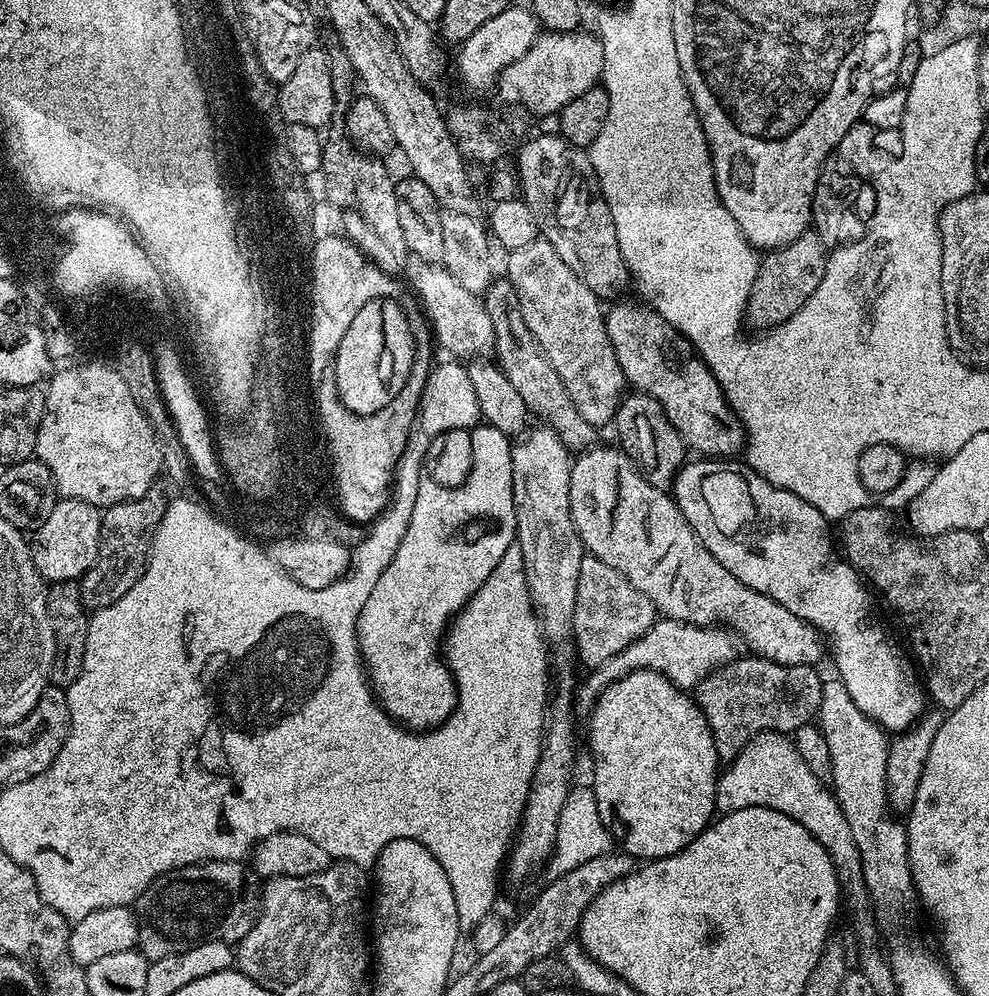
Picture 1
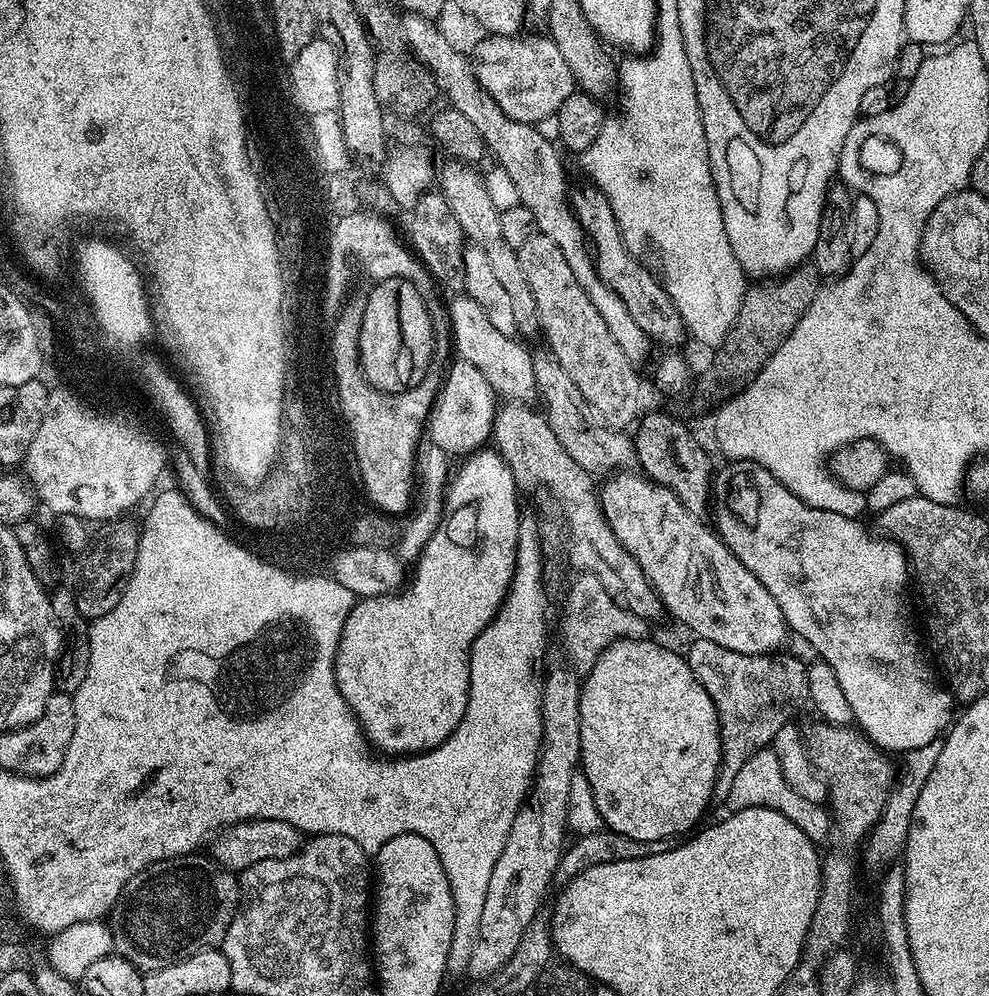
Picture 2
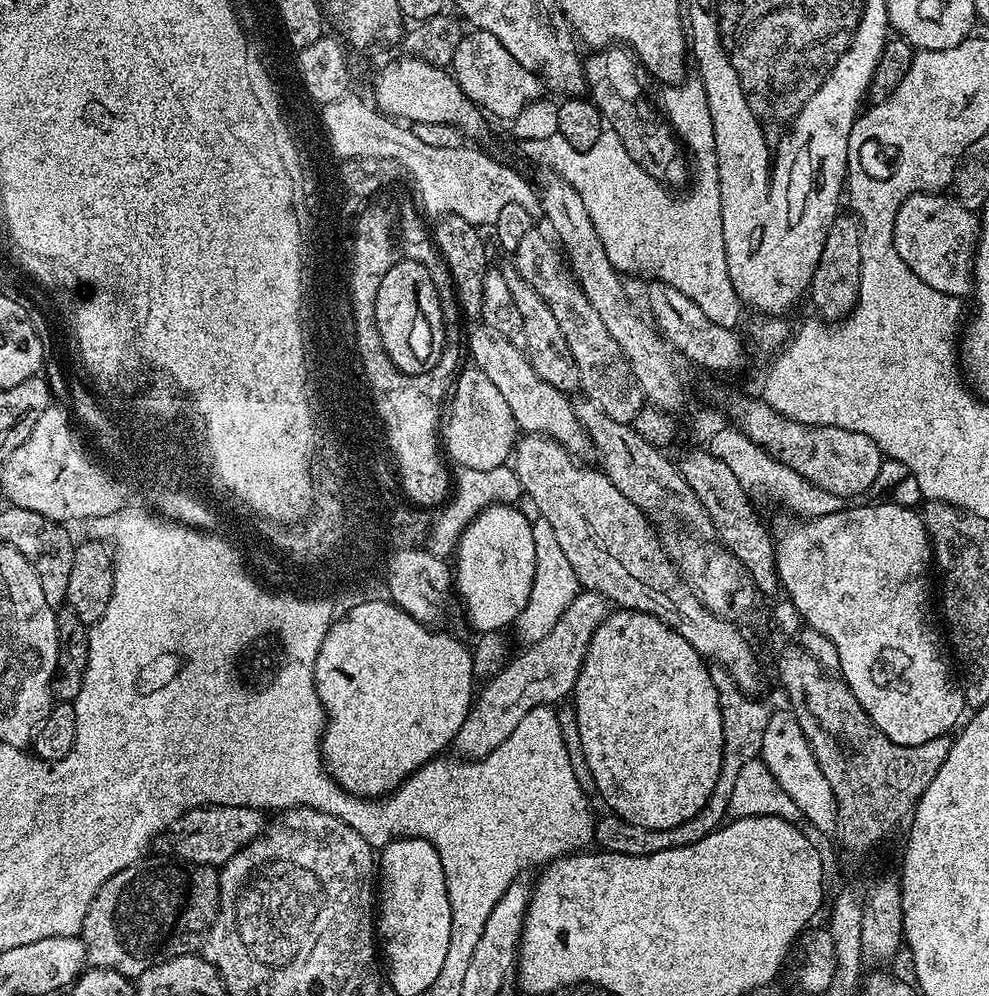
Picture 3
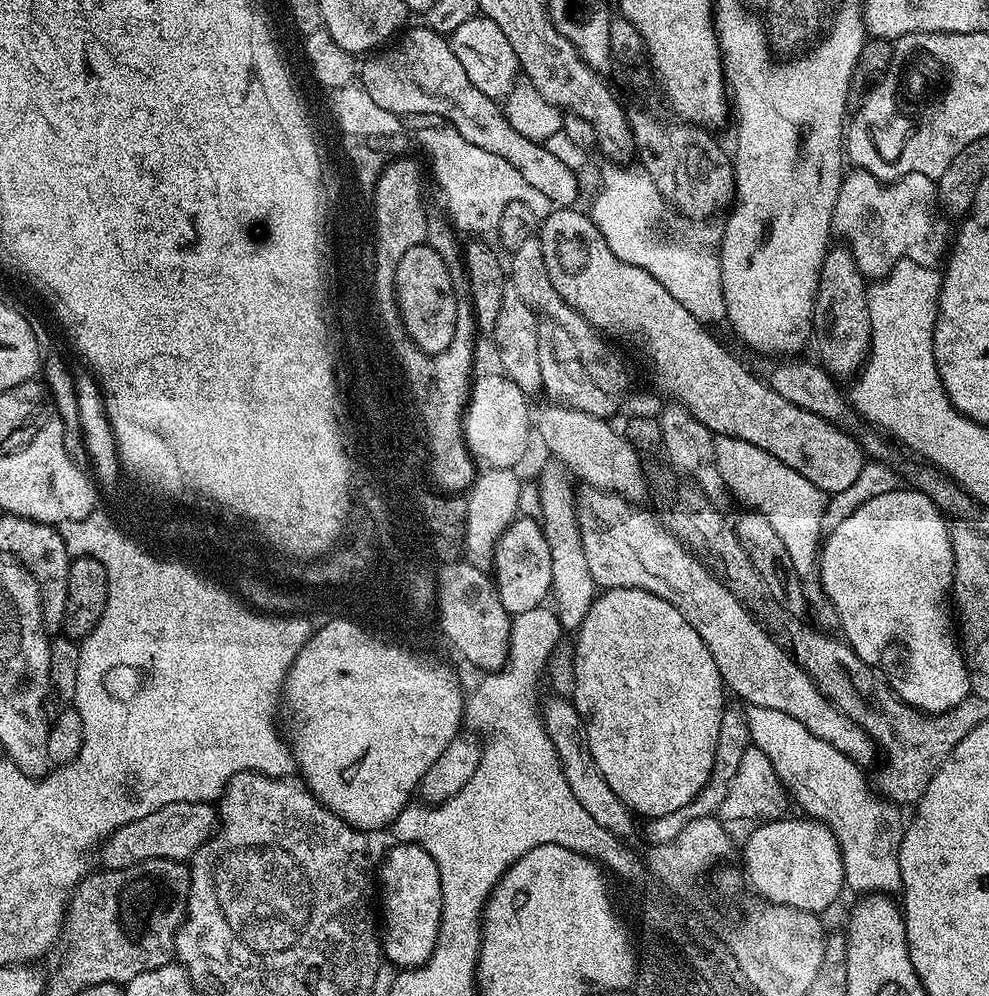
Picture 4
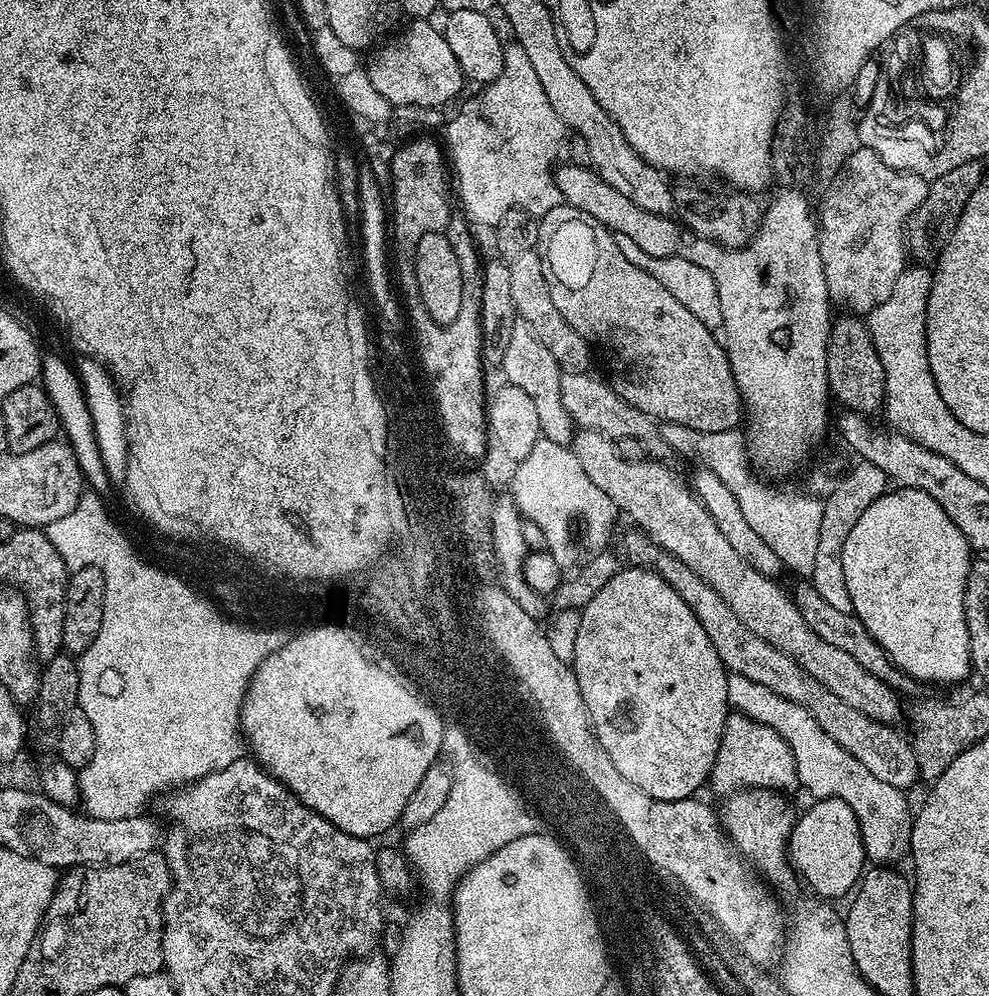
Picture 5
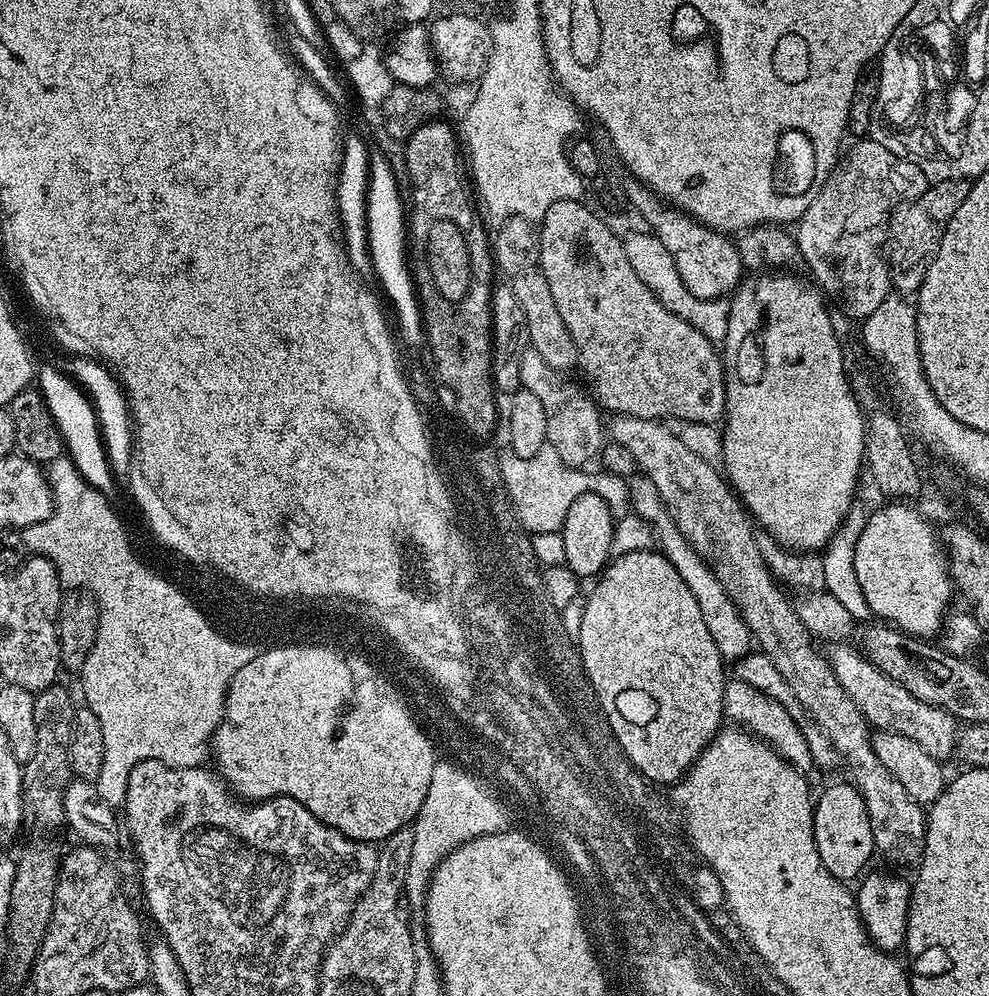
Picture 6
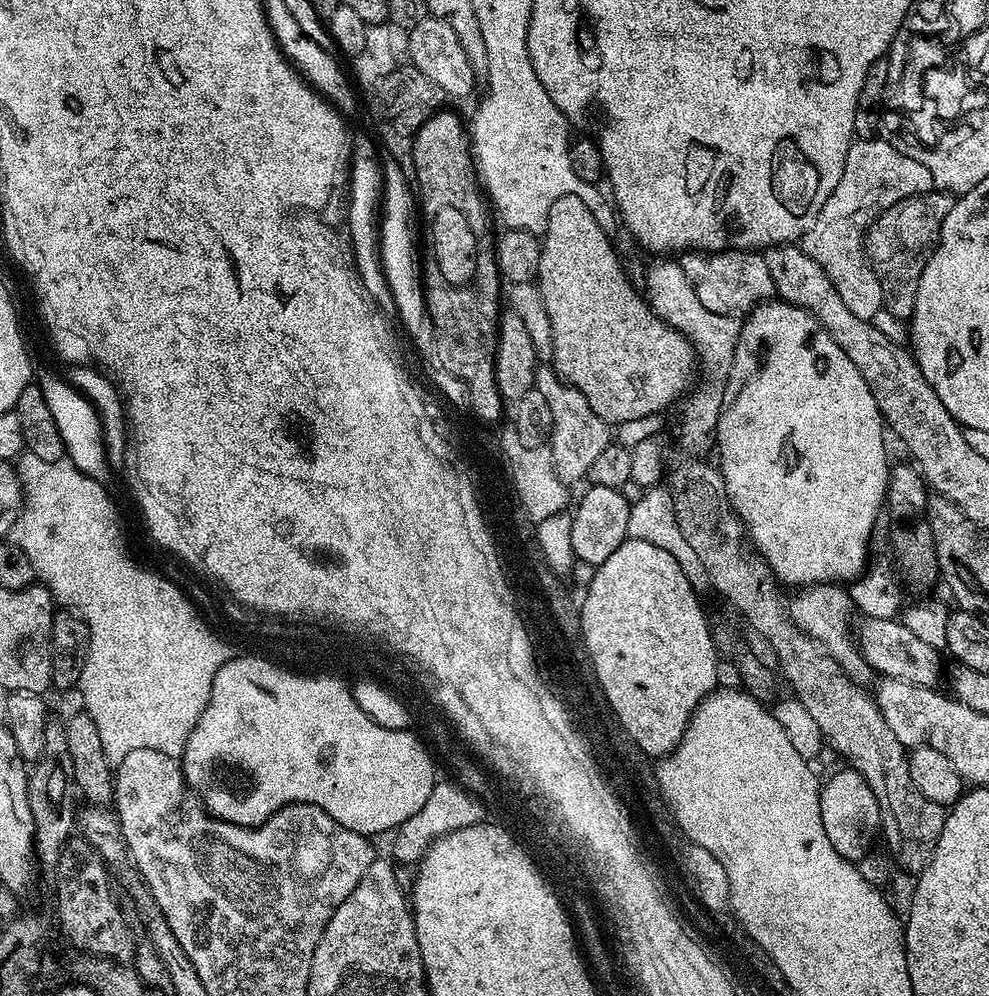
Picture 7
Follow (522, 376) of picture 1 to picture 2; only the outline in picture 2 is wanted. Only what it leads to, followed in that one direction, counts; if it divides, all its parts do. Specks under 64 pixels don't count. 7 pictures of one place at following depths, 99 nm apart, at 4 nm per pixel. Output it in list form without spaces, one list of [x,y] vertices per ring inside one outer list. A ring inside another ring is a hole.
[[[536,352],[532,357],[536,391],[539,403],[544,403],[542,414],[548,419],[550,430],[554,430],[558,442],[562,442],[562,450],[566,450],[566,454],[570,454],[570,458],[574,458],[582,470],[593,474],[611,474],[617,470],[631,469],[637,463],[633,437],[627,431],[608,427],[592,411],[586,398],[582,398],[578,386],[570,382],[570,374],[562,370],[556,357],[544,352]]]

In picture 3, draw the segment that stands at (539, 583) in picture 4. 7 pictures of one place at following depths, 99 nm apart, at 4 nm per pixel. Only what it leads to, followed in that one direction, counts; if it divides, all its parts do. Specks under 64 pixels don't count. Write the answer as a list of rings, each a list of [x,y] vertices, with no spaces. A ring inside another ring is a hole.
[[[491,504],[489,508],[485,508],[484,511],[480,512],[475,519],[472,520],[472,524],[468,529],[460,535],[460,543],[457,544],[456,550],[454,553],[454,588],[460,596],[464,599],[464,604],[468,607],[468,620],[477,628],[476,632],[483,634],[488,632],[497,632],[499,633],[502,628],[515,625],[516,619],[519,618],[519,615],[522,614],[524,608],[527,606],[527,600],[530,598],[531,587],[534,586],[535,578],[535,544],[534,544],[534,534],[532,533],[533,521],[531,519],[527,520],[522,513],[519,512],[519,507],[513,506],[511,504]]]

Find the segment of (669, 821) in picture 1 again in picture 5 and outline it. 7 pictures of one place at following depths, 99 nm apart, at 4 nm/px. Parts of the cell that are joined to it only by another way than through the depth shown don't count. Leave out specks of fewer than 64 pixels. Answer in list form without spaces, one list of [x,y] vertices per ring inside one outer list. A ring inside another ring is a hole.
[[[624,566],[613,574],[608,582],[591,598],[580,613],[581,626],[578,628],[577,642],[574,645],[574,656],[571,662],[571,669],[578,678],[578,690],[582,690],[582,702],[586,702],[588,717],[592,719],[592,729],[596,732],[598,742],[602,742],[602,750],[618,766],[618,774],[629,782],[634,782],[638,790],[650,794],[650,798],[659,800],[687,800],[695,797],[696,792],[704,783],[708,784],[712,768],[716,765],[716,755],[719,752],[720,739],[723,736],[724,723],[729,713],[730,705],[726,694],[726,682],[728,672],[725,669],[722,658],[718,658],[718,650],[714,650],[714,642],[706,638],[706,630],[702,630],[702,622],[686,606],[684,599],[659,576],[647,566]]]

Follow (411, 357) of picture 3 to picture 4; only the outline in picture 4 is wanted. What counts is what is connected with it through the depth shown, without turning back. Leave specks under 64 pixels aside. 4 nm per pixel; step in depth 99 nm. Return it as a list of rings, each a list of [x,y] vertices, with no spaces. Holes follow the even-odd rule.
[[[428,243],[411,244],[406,254],[402,254],[396,267],[394,297],[399,305],[403,305],[408,328],[411,328],[416,340],[420,341],[422,350],[441,351],[449,346],[452,316],[456,309],[454,286],[450,282],[450,274],[446,264],[442,262],[442,256]]]

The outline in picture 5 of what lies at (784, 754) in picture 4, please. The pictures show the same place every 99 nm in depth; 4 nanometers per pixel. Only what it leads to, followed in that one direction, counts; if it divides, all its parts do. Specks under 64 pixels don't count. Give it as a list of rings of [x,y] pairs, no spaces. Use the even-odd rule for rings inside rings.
[[[728,672],[726,694],[729,705],[735,711],[740,712],[744,717],[756,720],[759,724],[772,727],[785,740],[786,746],[790,746],[790,754],[794,754],[796,778],[801,789],[804,787],[816,800],[842,798],[842,802],[846,802],[846,806],[854,810],[854,818],[858,818],[858,826],[862,834],[864,855],[869,861],[884,866],[889,862],[896,862],[892,860],[898,859],[903,852],[905,855],[909,851],[914,816],[910,808],[908,812],[908,800],[904,797],[907,795],[901,789],[874,778],[874,774],[870,774],[870,770],[866,770],[866,766],[862,766],[862,762],[858,762],[858,758],[854,758],[850,750],[844,750],[834,738],[830,738],[830,734],[826,734],[826,730],[822,730],[822,726],[818,726],[814,717],[802,706],[798,706],[798,702],[790,702],[790,698],[782,698],[782,694],[774,694],[770,686],[762,686],[762,682],[753,682],[752,679],[737,672]]]

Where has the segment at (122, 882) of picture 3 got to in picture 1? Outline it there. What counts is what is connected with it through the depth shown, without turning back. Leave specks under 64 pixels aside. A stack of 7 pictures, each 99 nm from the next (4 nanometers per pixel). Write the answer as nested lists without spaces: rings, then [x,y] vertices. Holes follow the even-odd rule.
[[[205,860],[203,864],[173,868],[171,872],[159,876],[153,884],[148,885],[138,901],[138,951],[151,962],[177,956],[179,952],[211,940],[225,940],[235,945],[246,934],[250,934],[262,907],[262,896],[258,884],[256,888],[257,881],[244,877],[244,866],[238,860]]]

